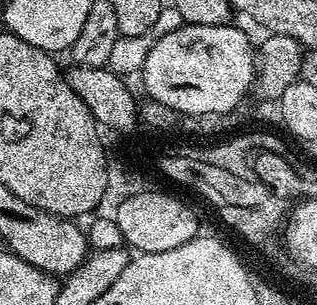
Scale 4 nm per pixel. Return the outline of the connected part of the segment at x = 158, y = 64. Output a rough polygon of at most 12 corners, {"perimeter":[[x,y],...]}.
{"perimeter":[[182,24],[149,45],[151,101],[231,114],[253,89],[234,24]]}

